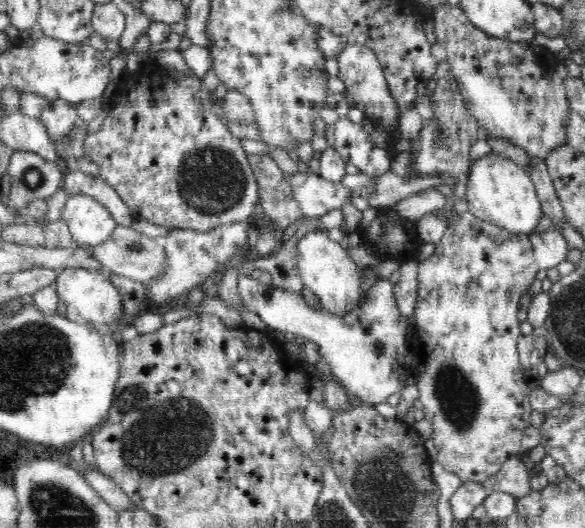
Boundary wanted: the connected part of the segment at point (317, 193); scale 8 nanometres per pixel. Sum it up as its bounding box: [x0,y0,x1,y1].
[282,171,351,218]

